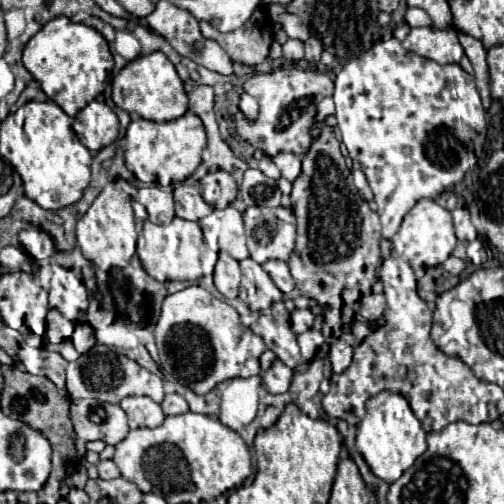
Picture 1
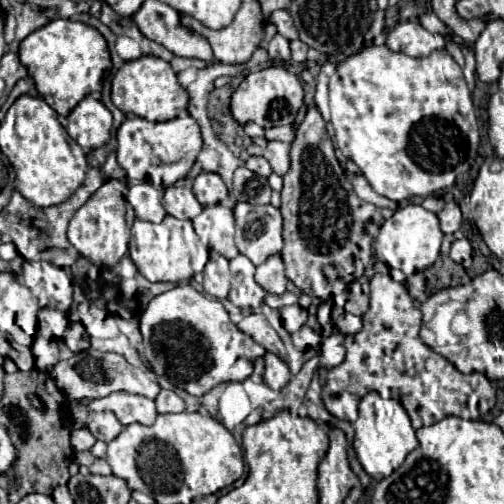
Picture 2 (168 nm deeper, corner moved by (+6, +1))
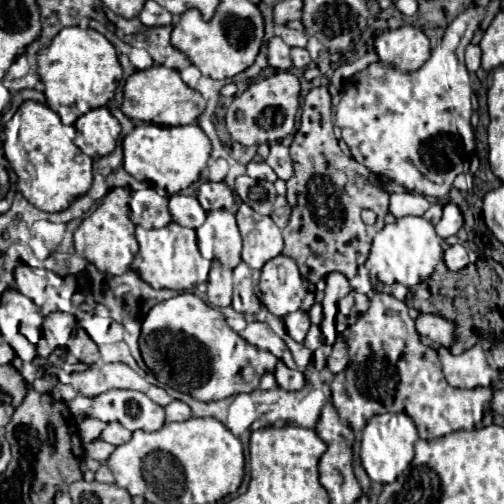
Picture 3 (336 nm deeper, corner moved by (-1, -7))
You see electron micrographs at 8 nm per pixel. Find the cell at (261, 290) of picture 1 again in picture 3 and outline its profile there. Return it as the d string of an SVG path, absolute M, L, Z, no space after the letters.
M240 262L234 268L234 296L232 296L232 308L242 314L258 314L262 308L262 302L254 294L254 280L252 270Z

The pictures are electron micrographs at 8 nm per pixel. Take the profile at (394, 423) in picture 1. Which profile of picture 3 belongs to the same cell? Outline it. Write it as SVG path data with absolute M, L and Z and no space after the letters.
M404 412L400 414L376 414L368 420L362 436L362 448L360 448L359 457L362 460L364 470L374 482L390 484L394 482L412 462L414 458L414 444L418 440L416 426L412 418Z

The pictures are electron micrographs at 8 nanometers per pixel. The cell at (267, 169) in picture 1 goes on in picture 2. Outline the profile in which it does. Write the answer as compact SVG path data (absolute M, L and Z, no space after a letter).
M249 156L249 160L245 162L245 166L251 170L251 172L257 172L259 176L269 176L273 170L269 166L269 162L263 158L263 156Z

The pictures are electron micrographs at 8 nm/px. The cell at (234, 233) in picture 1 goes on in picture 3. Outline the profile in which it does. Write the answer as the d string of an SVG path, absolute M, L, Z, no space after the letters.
M228 210L208 212L206 222L196 230L198 248L204 256L218 260L224 268L236 268L242 258L242 240L234 214Z

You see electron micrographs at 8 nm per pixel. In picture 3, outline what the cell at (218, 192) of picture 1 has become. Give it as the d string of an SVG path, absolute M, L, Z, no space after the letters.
M204 182L198 188L198 202L206 212L230 208L234 204L234 194L224 182Z

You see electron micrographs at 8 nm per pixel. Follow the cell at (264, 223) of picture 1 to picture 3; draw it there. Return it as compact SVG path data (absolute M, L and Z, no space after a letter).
M242 204L236 214L238 228L244 240L242 260L252 270L262 270L262 266L280 256L284 248L282 230L274 224L270 216L262 216L254 212L248 204Z

